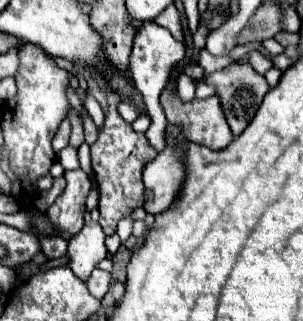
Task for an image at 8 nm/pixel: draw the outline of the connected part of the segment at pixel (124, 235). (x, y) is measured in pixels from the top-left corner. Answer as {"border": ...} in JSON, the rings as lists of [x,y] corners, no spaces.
{"border":[[[126,216],[118,222],[116,234],[124,243],[132,234],[133,219],[131,216]]]}

